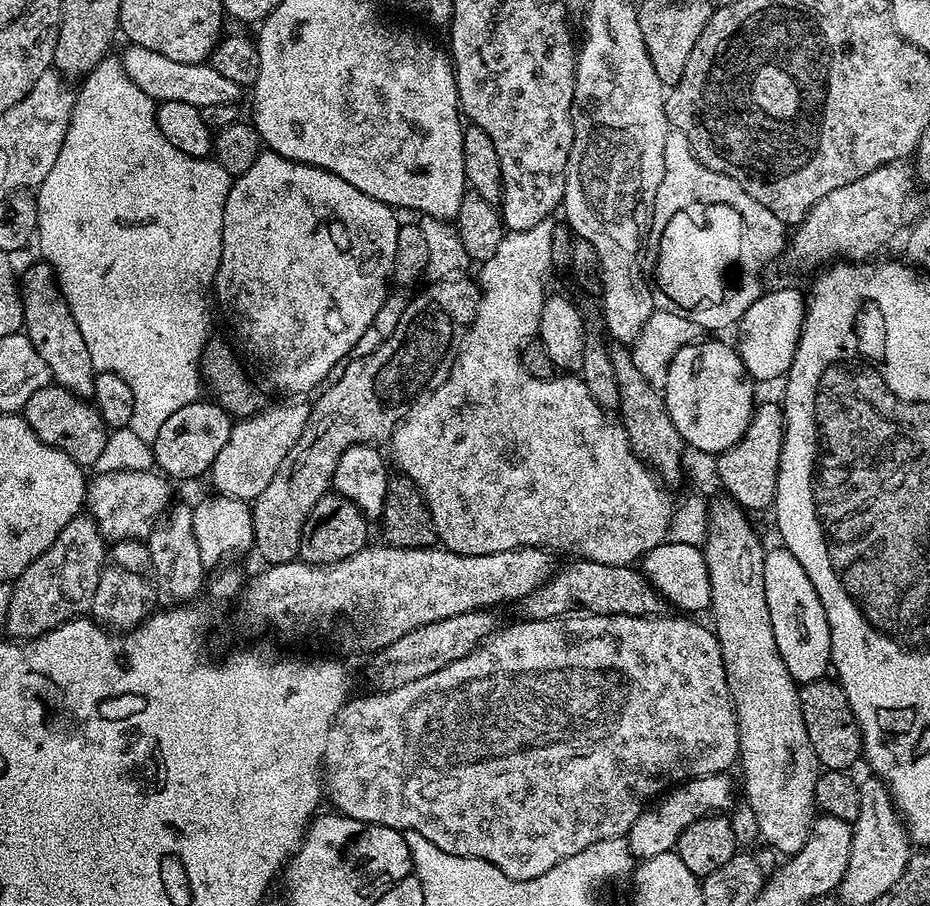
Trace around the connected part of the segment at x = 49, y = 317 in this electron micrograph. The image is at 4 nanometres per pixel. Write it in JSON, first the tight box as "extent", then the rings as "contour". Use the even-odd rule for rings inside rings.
{"extent":[22,262,97,398],"contour":[[[46,262],[39,263],[30,265],[22,272],[23,331],[34,350],[42,354],[48,367],[48,375],[55,383],[70,390],[75,396],[91,398],[97,371],[90,362],[90,350],[86,350],[82,330],[78,330],[78,322],[74,322],[74,314],[56,280],[56,272]]]}

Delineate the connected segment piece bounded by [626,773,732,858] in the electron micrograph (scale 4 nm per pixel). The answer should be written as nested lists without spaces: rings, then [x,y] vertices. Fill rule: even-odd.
[[[725,773],[714,775],[695,776],[675,785],[667,794],[659,797],[657,808],[645,807],[644,811],[638,814],[635,822],[628,827],[626,839],[628,850],[636,858],[647,858],[654,854],[671,851],[676,840],[687,824],[701,817],[711,815],[727,809],[732,802],[732,784],[730,776]]]

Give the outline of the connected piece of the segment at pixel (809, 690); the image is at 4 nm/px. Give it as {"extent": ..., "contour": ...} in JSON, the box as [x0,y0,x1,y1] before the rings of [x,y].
{"extent":[799,678,864,770],"contour":[[[825,678],[799,685],[799,690],[806,734],[810,734],[810,746],[814,746],[814,754],[821,765],[828,770],[851,769],[851,764],[861,759],[864,743],[842,686],[835,679]]]}

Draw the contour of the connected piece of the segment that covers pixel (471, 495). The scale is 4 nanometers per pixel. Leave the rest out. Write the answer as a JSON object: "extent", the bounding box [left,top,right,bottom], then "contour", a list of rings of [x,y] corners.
{"extent":[390,219,674,566],"contour":[[[551,219],[538,222],[538,226],[530,226],[530,230],[517,232],[505,231],[498,250],[494,250],[489,260],[479,265],[480,305],[476,308],[476,316],[472,319],[472,327],[464,335],[464,346],[448,375],[448,381],[435,385],[423,398],[409,407],[405,417],[396,425],[396,431],[390,437],[392,456],[401,473],[407,476],[422,491],[431,513],[432,525],[438,530],[438,540],[443,547],[460,555],[494,555],[499,551],[514,551],[516,548],[534,547],[545,550],[552,548],[580,548],[579,555],[585,560],[602,562],[610,566],[632,566],[646,553],[654,550],[654,546],[665,543],[669,539],[672,527],[674,501],[667,487],[658,479],[655,471],[636,453],[633,452],[628,435],[622,423],[608,420],[609,413],[600,408],[598,402],[590,394],[584,381],[576,374],[564,374],[559,378],[547,380],[538,378],[528,372],[522,355],[525,346],[537,339],[542,318],[542,306],[548,292],[548,279],[554,275],[552,266],[552,243],[557,229]]]}

